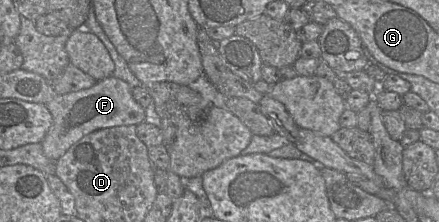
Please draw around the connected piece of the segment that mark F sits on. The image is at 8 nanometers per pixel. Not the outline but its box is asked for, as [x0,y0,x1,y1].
[41,76,145,161]

